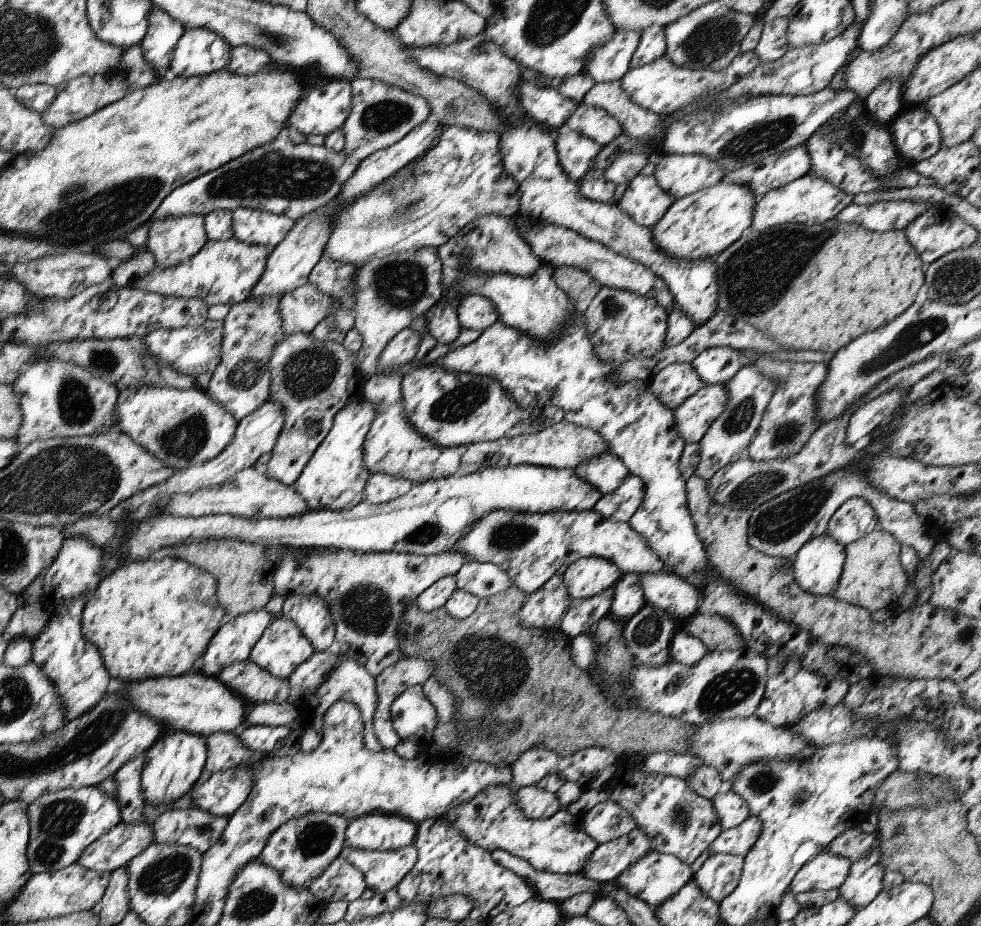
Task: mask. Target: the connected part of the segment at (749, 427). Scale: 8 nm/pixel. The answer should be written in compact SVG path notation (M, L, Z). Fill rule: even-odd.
M745 366L738 370L734 377L726 382L726 386L728 386L728 404L724 412L710 424L710 428L698 443L700 462L695 476L700 476L704 480L710 480L720 471L720 468L728 464L732 465L732 462L741 458L742 452L747 450L755 436L772 394L776 392L776 382L772 382L772 378L770 380L764 378L756 366Z

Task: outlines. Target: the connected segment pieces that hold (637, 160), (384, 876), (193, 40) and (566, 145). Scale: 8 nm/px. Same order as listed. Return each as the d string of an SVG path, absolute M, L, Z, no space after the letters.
M624 152L620 154L606 170L603 178L614 182L617 186L628 184L640 175L640 171L648 164L648 154L644 152Z
M413 844L390 851L358 850L342 846L338 858L340 856L344 856L352 866L364 874L366 887L374 890L375 894L384 894L396 888L418 859Z
M185 30L176 44L165 79L176 76L205 76L220 70L228 70L231 50L222 36L210 30Z
M565 128L557 133L555 144L562 170L566 172L566 176L580 184L588 170L594 166L594 158L596 154L600 154L602 146L574 130Z

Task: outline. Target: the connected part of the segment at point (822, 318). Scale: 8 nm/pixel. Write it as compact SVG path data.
M834 219L813 226L788 223L762 231L750 228L744 230L744 234L742 234L742 237L737 242L728 246L726 250L714 259L716 260L716 281L718 282L718 309L728 312L734 318L744 320L744 322L756 326L762 332L766 332L768 336L774 338L774 341L781 344L784 349L793 349L795 351L813 350L836 353L838 350L842 350L844 346L848 346L856 338L879 330L881 327L892 322L892 320L900 317L900 314L903 314L915 303L918 291L925 284L925 267L916 250L910 245L904 230L888 232L870 231L860 224L844 224L836 222Z

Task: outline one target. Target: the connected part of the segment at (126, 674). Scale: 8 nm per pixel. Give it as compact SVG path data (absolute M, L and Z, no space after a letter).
M170 555L126 561L87 596L82 614L84 639L98 648L110 678L117 683L144 682L148 678L174 678L198 668L209 643L220 630L225 612L218 606L216 578L198 566Z

